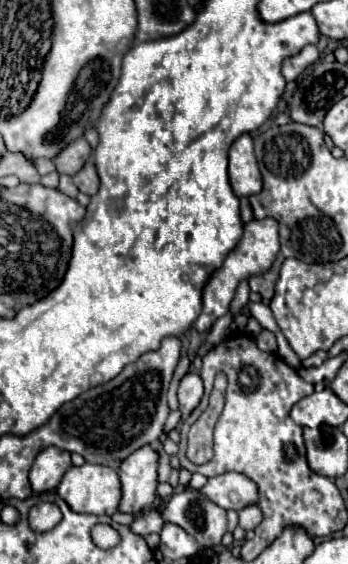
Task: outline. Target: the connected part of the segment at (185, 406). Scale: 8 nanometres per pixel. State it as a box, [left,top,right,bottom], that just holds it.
[178,372,204,418]

